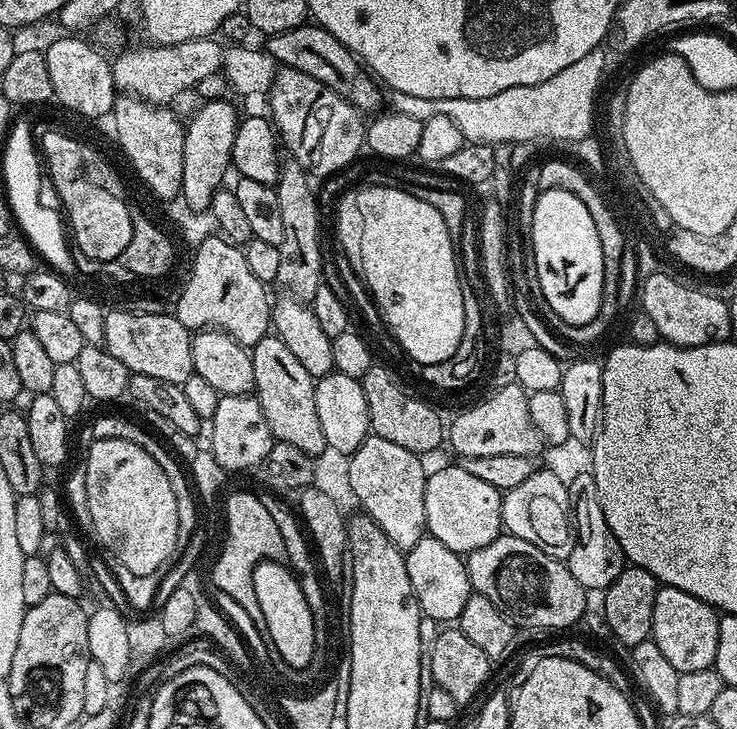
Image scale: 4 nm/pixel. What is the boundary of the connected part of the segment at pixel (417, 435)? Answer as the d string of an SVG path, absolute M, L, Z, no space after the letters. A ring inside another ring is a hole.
M380 362L373 363L370 370L366 370L363 380L360 381L362 390L366 394L366 406L370 410L370 432L378 438L386 438L386 442L394 442L394 446L402 446L402 450L410 450L415 456L423 457L424 452L432 452L446 440L446 424L440 421L440 416L424 400L411 396L402 385L396 381L396 376Z

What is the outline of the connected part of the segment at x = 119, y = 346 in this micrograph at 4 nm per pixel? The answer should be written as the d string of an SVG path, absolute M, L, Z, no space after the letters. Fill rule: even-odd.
M119 310L109 311L106 315L106 334L104 335L104 347L107 352L114 354L122 366L126 366L129 373L146 374L150 378L158 378L162 382L170 382L183 386L186 378L194 375L192 371L192 345L193 333L174 314L164 312L121 312Z

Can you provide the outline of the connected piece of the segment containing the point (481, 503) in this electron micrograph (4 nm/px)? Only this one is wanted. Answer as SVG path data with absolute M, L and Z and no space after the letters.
M462 466L440 468L424 482L427 535L438 538L450 550L467 554L482 546L490 546L494 538L502 535L501 492L494 486L474 478Z

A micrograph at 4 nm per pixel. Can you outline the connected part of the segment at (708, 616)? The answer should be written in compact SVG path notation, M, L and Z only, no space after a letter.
M667 586L657 587L650 639L656 643L658 650L662 650L674 670L689 672L713 667L718 649L719 622L717 609L694 598L694 594Z

